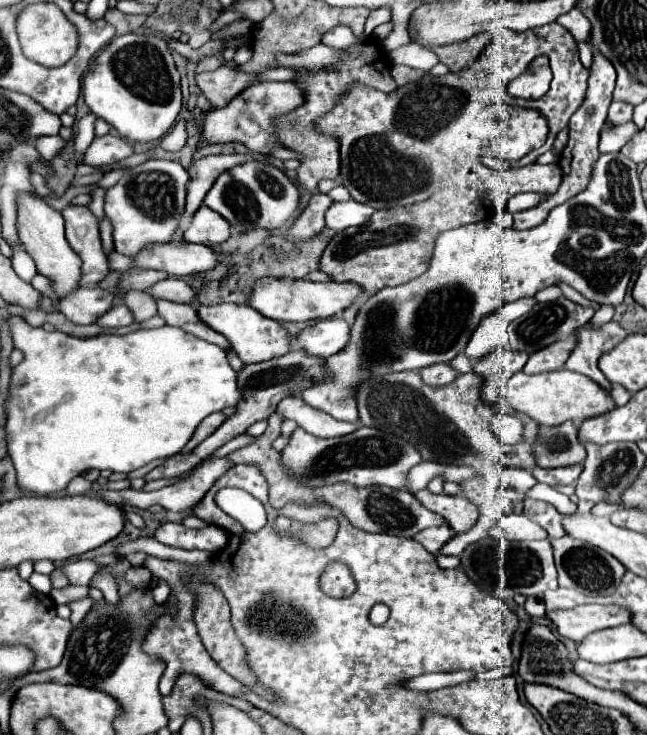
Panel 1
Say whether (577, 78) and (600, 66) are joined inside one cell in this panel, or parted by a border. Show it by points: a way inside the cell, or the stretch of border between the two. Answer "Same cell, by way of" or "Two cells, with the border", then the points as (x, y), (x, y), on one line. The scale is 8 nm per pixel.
Two cells, with the border (568, 129), (571, 116), (575, 114), (579, 106), (585, 101), (590, 76), (589, 69)

